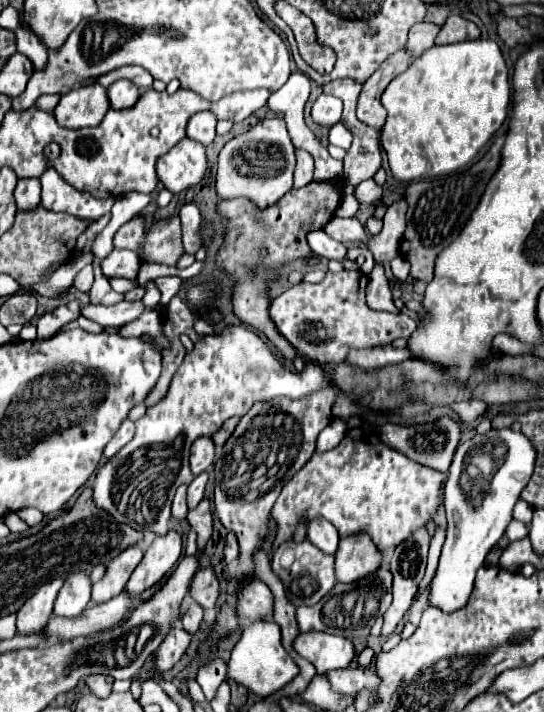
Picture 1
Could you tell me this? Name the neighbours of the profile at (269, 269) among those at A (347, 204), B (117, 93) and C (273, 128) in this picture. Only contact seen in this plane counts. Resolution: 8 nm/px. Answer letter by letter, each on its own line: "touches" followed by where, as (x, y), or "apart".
A: touches (338, 206)
B: apart
C: touches (255, 206)

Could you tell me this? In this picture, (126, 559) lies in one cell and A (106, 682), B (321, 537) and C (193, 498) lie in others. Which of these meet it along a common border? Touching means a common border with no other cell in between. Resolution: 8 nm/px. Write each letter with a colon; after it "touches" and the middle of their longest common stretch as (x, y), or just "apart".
A: apart
B: apart
C: apart

